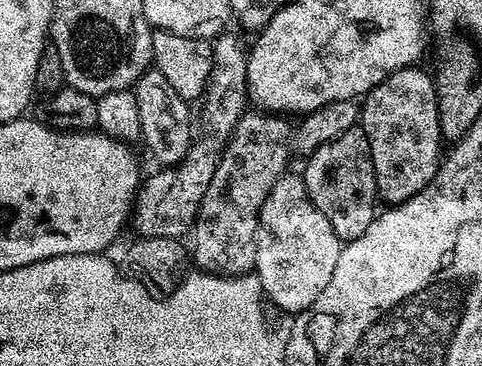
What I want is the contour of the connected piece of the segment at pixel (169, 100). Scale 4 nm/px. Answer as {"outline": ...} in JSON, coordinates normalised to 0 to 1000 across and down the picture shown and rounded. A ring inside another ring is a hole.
{"outline":[[[324,183],[301,191],[297,208],[284,219],[280,251],[288,281],[290,383],[301,385],[303,402],[317,415],[328,454],[365,454],[392,421],[392,402],[405,383],[405,361],[400,363],[398,347],[392,344],[394,279],[376,268],[371,249],[363,249],[363,238],[346,227],[338,194],[330,194]]]}

